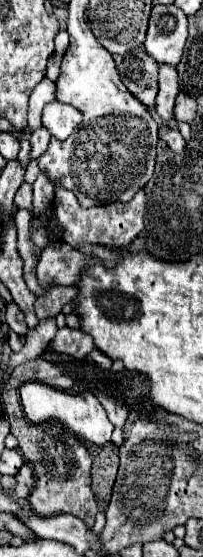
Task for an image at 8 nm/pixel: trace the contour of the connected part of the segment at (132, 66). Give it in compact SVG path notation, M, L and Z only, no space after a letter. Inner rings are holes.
M137 47L125 55L115 55L113 59L119 69L119 77L131 95L147 107L155 105L159 63L155 63L143 47Z

